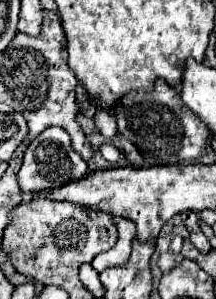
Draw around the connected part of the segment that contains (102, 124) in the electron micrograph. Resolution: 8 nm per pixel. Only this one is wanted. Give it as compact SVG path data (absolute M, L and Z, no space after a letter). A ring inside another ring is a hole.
M98 111L93 117L93 121L102 135L112 140L119 136L115 117L106 111Z

